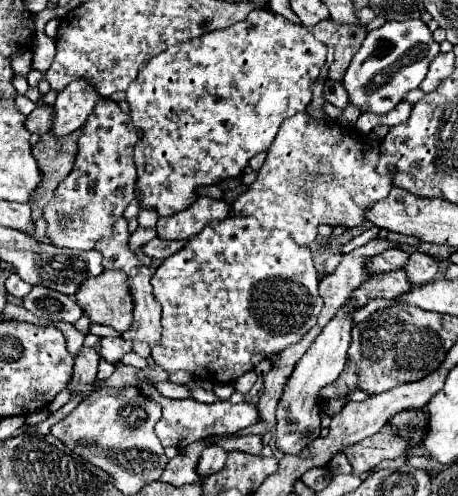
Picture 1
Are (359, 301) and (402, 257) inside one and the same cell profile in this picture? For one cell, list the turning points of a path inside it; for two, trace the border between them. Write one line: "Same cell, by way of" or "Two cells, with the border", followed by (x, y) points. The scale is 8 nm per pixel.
Two cells, with the border (369, 277), (376, 277), (378, 274), (385, 274), (388, 272), (404, 269)

